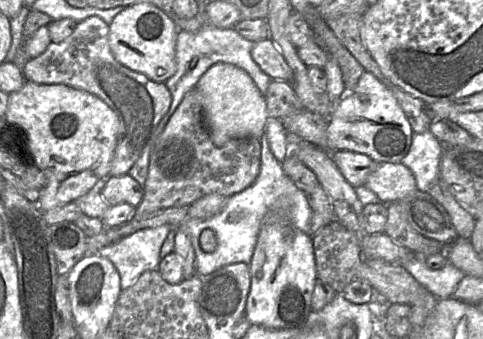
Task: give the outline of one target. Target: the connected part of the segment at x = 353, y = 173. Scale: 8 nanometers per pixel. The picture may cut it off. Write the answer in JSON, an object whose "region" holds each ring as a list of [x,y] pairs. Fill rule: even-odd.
{"region":[[[335,150],[329,153],[337,168],[354,187],[363,186],[378,166],[376,161],[359,152]]]}

